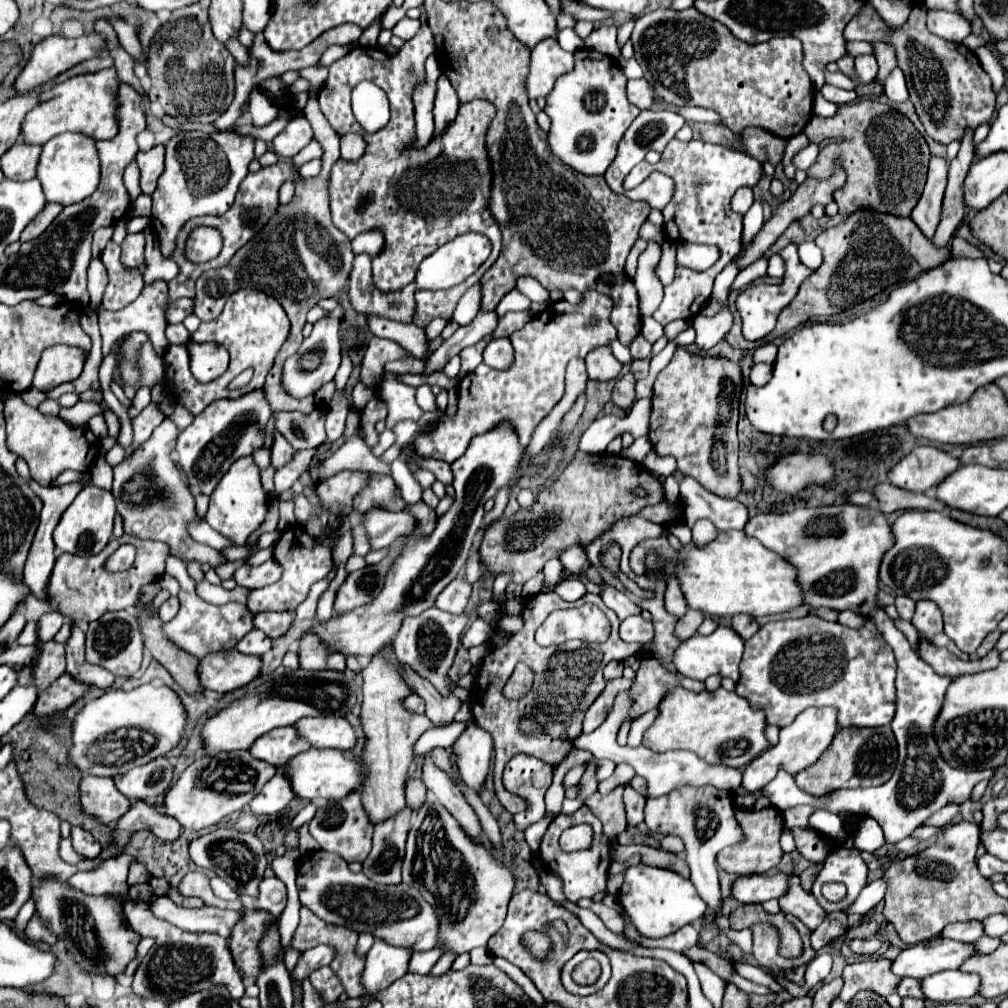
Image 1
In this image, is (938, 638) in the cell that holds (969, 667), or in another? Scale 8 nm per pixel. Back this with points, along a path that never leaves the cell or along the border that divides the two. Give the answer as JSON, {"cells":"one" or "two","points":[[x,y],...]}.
{"cells":"two","points":[[921,639],[926,639],[938,648],[949,650],[952,654],[961,658],[961,660],[966,661],[972,657]]}

